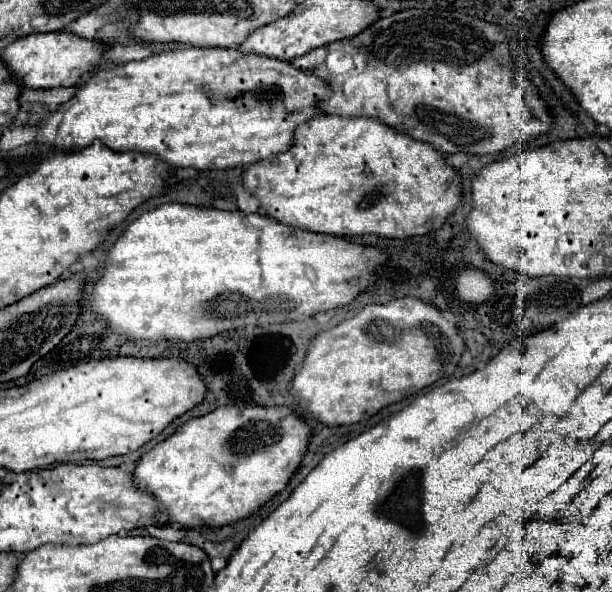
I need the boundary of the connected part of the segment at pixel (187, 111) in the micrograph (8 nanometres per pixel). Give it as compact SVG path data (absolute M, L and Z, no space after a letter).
M236 47L172 49L142 61L130 61L126 65L96 71L68 103L64 103L56 113L46 113L40 121L36 143L50 143L68 151L84 149L100 139L112 151L154 153L176 169L232 169L290 149L290 143L294 143L294 127L322 115L318 103L328 97L330 87L326 87L324 79L318 79L310 71L292 67L290 61L244 55Z

